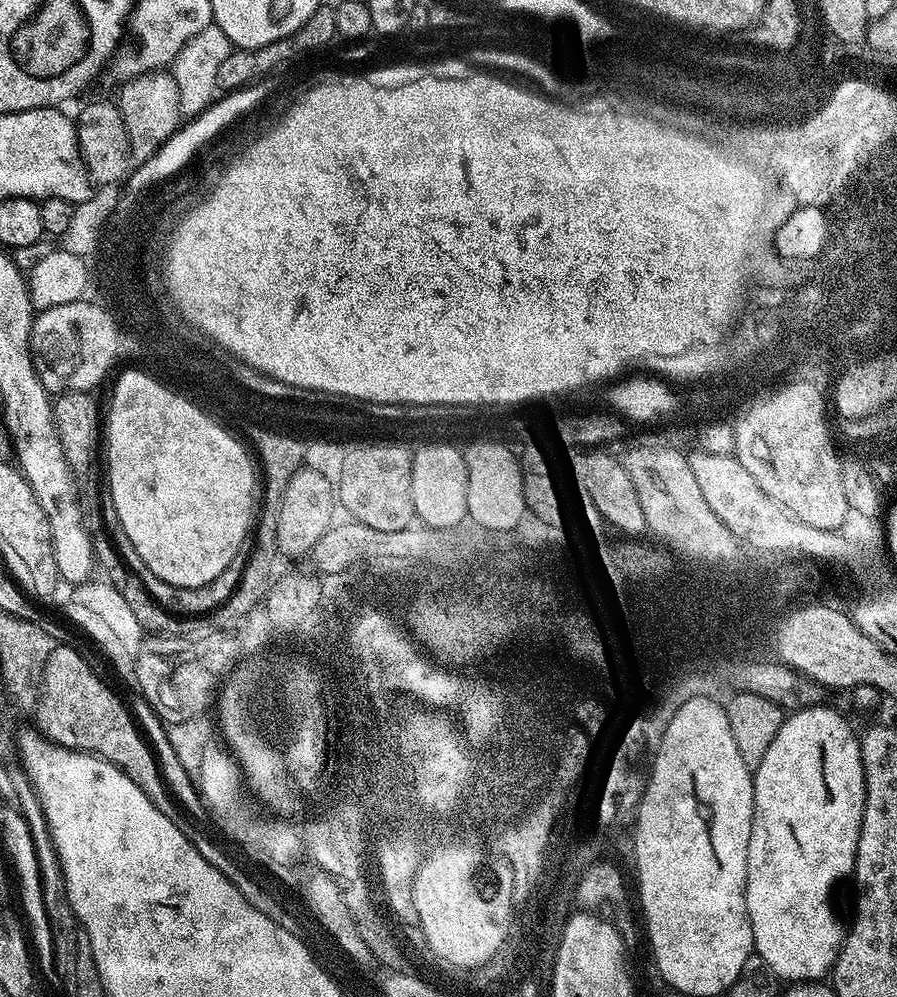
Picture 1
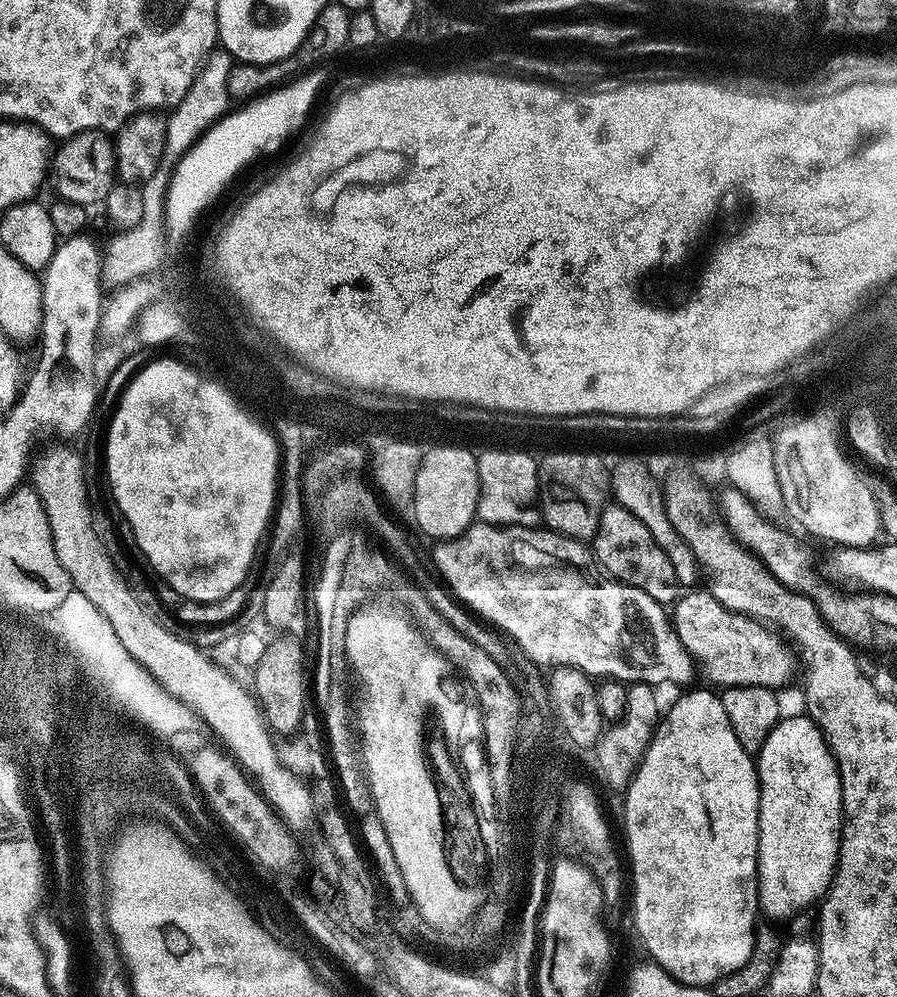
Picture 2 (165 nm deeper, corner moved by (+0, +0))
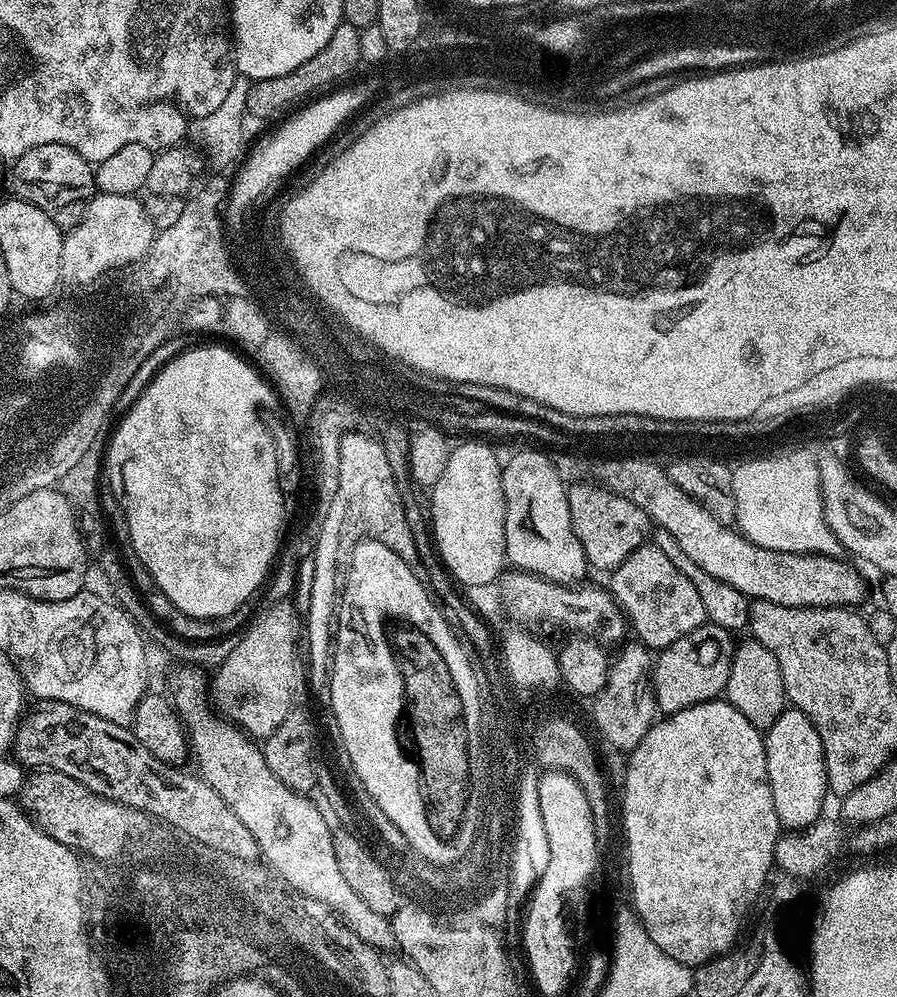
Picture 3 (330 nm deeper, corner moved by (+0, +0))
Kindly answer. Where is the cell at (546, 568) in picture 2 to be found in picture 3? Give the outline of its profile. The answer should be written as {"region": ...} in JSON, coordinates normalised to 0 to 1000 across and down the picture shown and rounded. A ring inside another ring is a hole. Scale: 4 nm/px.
{"region":[[[581,572],[567,573],[561,582],[562,610],[575,621],[572,623],[576,627],[588,628],[590,631],[630,630],[630,635],[658,638],[673,648],[690,647],[697,641],[697,616],[683,601],[682,595],[673,590],[663,590],[657,584],[645,588],[630,588]]]}

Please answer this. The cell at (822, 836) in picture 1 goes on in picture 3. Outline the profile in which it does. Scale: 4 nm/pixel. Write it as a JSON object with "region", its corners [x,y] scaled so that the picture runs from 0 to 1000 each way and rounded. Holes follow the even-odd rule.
{"region":[[[875,709],[867,724],[863,724],[863,728],[855,730],[852,738],[852,751],[854,752],[856,783],[863,800],[863,812],[867,816],[871,827],[880,832],[896,830],[901,826],[907,825],[916,818],[914,809],[919,806],[919,797],[924,797],[925,791],[919,767],[916,740],[912,740],[912,732],[907,732],[903,720],[899,720],[899,716],[894,716],[885,709]]]}

